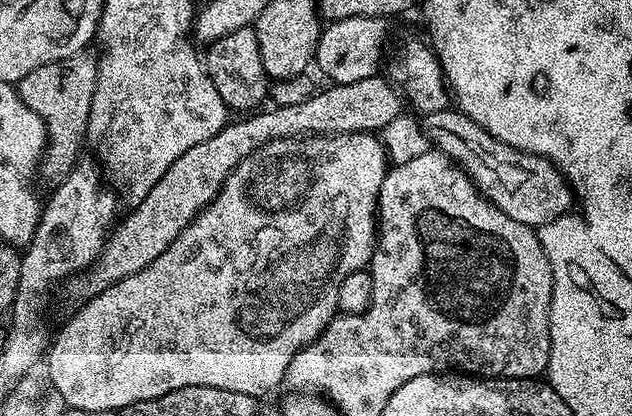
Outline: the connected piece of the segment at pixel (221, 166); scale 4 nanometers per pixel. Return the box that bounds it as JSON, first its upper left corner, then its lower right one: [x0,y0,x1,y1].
[70,74,405,302]

